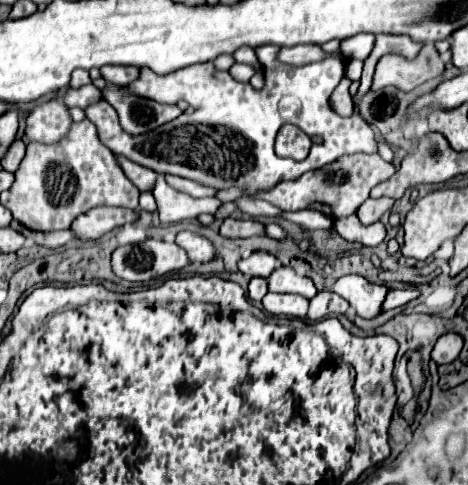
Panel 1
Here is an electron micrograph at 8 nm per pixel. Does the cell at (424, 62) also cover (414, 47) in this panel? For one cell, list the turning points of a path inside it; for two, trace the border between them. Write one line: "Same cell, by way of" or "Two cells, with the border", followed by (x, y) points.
Two cells, with the border (371, 89), (374, 72), (382, 56), (399, 54), (404, 58), (414, 59), (420, 53), (421, 47), (425, 46), (425, 43)

